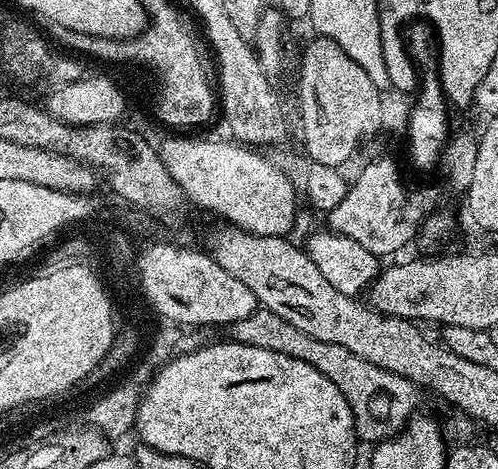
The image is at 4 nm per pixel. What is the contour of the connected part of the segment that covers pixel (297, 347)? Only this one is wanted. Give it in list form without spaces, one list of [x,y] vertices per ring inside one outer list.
[[[264,308],[255,309],[246,319],[240,319],[228,326],[229,340],[244,343],[248,347],[264,347],[264,351],[276,351],[276,355],[288,355],[292,359],[300,359],[300,363],[308,363],[308,367],[316,367],[320,375],[332,379],[340,389],[340,395],[348,401],[351,417],[354,420],[354,436],[359,442],[377,443],[390,437],[397,437],[406,427],[407,421],[415,416],[420,390],[404,375],[396,375],[392,371],[384,371],[384,367],[376,367],[376,363],[368,363],[368,359],[360,359],[360,355],[352,355],[348,347],[340,347],[340,343],[324,343],[320,339],[312,339],[312,335],[304,335],[300,327],[292,327],[288,319],[280,319],[272,311]]]

